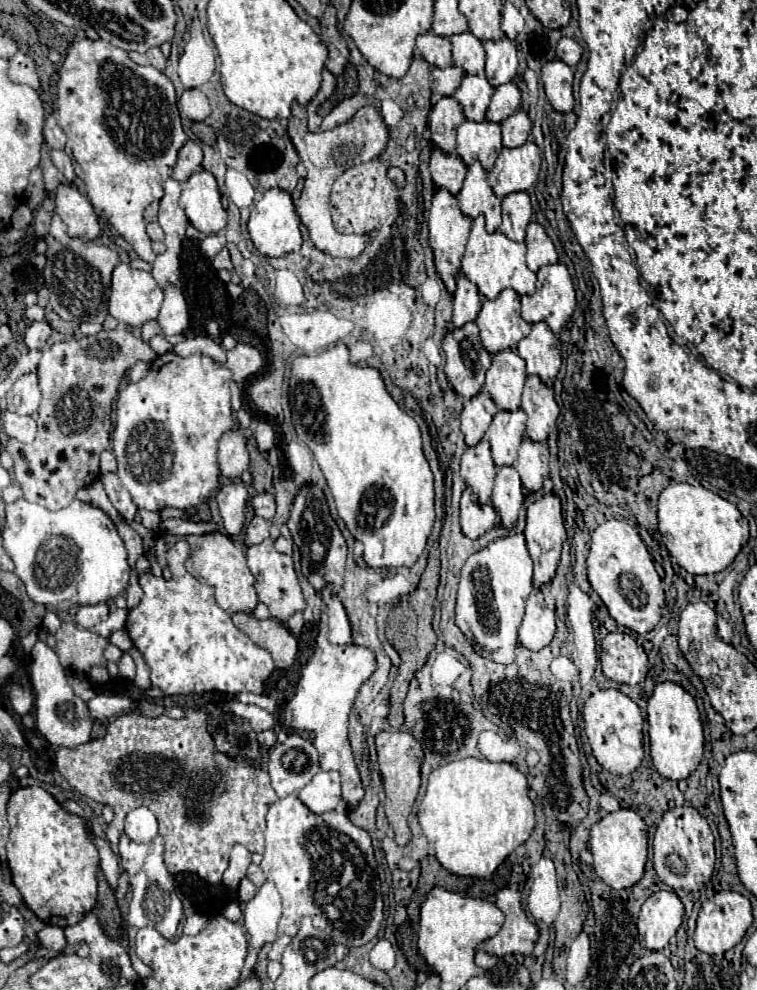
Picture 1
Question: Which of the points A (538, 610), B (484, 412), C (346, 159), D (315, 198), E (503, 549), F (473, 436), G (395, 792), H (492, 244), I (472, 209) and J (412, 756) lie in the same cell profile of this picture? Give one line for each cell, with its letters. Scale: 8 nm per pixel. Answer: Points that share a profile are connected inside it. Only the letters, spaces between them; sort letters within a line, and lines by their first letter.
A
B F
C D
E
G J
H
I

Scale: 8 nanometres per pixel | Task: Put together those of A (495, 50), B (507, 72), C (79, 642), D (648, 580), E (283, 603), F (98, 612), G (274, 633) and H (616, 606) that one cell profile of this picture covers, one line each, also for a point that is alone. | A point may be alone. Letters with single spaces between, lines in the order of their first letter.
A B
C
D H
E
F
G

